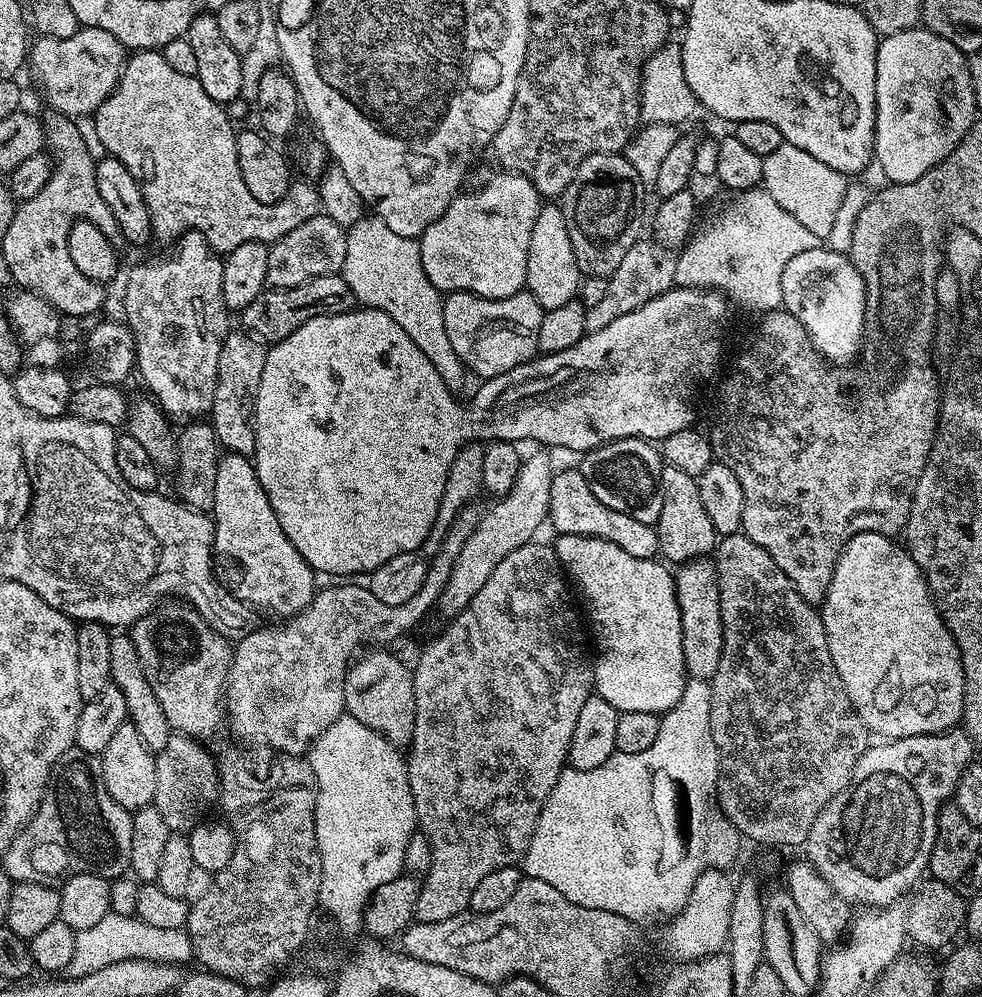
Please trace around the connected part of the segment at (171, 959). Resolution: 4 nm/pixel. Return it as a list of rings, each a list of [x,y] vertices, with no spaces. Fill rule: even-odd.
[[[109,910],[106,918],[102,918],[94,926],[90,926],[90,930],[77,932],[74,942],[74,958],[66,972],[68,976],[85,976],[86,974],[94,974],[96,970],[103,970],[106,966],[114,966],[116,962],[126,962],[127,960],[149,960],[150,962],[184,966],[187,960],[191,961],[192,959],[192,943],[184,928],[165,930],[163,926],[150,926],[147,922],[136,919],[135,916],[114,914]]]

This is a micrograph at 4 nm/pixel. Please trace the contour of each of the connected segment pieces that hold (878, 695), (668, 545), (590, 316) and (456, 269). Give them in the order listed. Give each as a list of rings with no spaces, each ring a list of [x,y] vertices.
[[[859,532],[851,536],[840,551],[836,560],[834,574],[830,578],[828,593],[822,607],[819,609],[820,617],[826,630],[826,642],[830,646],[830,658],[834,658],[834,666],[838,670],[838,678],[842,678],[842,686],[846,686],[846,694],[852,703],[852,711],[858,714],[861,722],[867,726],[869,733],[878,735],[884,740],[897,740],[911,736],[935,736],[938,732],[955,729],[964,719],[964,671],[962,658],[950,630],[940,617],[940,609],[932,598],[932,591],[928,588],[926,578],[908,553],[903,543],[897,542],[890,536],[883,536],[880,532]]]
[[[661,467],[660,497],[662,510],[654,525],[660,543],[659,555],[676,566],[707,557],[715,549],[718,537],[714,522],[710,522],[710,514],[706,514],[706,506],[702,506],[697,477],[677,468]]]
[[[641,238],[634,246],[630,246],[630,251],[627,252],[626,258],[622,258],[618,270],[614,270],[614,274],[607,277],[609,285],[606,295],[599,303],[587,308],[586,333],[602,330],[602,326],[610,326],[610,322],[622,318],[622,314],[630,314],[630,310],[646,306],[646,302],[658,298],[658,294],[666,294],[675,285],[676,256],[663,244],[648,240]]]
[[[507,170],[497,171],[485,185],[458,194],[450,206],[418,239],[422,270],[441,294],[469,292],[482,298],[510,298],[526,288],[526,254],[530,254],[530,230],[542,207],[540,191],[525,176]]]

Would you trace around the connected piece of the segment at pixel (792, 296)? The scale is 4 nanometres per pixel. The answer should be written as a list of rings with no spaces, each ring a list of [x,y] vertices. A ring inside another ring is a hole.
[[[821,246],[794,254],[794,258],[786,262],[786,270],[782,270],[782,298],[783,311],[794,314],[794,318],[802,322],[812,345],[825,361],[835,365],[855,358],[860,340],[862,344],[866,336],[866,286],[862,274],[858,274],[845,253]]]

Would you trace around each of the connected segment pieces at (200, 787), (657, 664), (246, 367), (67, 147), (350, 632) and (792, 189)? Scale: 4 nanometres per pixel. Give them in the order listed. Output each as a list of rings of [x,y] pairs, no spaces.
[[[173,734],[170,742],[166,742],[166,750],[155,753],[154,806],[166,821],[169,833],[188,834],[208,816],[212,804],[214,808],[217,803],[220,794],[218,764],[204,748],[207,747],[201,741]]]
[[[566,534],[557,535],[555,539],[556,557],[567,579],[573,585],[576,583],[588,599],[588,620],[592,623],[590,636],[596,639],[592,666],[595,695],[606,698],[619,713],[642,710],[663,714],[670,711],[682,698],[682,690],[690,679],[682,658],[682,618],[673,569],[656,558],[634,558],[626,554],[622,546],[614,546],[614,542],[602,538]]]
[[[229,331],[222,354],[218,354],[218,378],[210,423],[221,449],[252,458],[256,454],[256,395],[258,382],[262,382],[262,366],[266,366],[268,348],[247,331],[239,331]]]
[[[49,111],[47,115],[48,117],[46,115],[43,117],[42,123],[46,133],[46,152],[53,163],[52,173],[42,186],[42,190],[34,194],[34,198],[17,207],[10,222],[10,230],[6,230],[2,254],[6,258],[11,283],[13,285],[16,283],[17,289],[38,294],[51,308],[55,308],[61,317],[92,316],[103,306],[106,288],[105,285],[86,278],[86,274],[81,274],[78,266],[74,266],[68,249],[68,235],[79,220],[88,220],[93,224],[95,220],[112,220],[114,214],[108,216],[110,206],[106,206],[102,194],[98,194],[96,161],[92,160],[81,135],[78,134],[75,119],[63,116],[61,112]]]
[[[469,502],[461,508],[460,512],[454,518],[454,522],[449,526],[446,531],[439,537],[440,540],[440,553],[436,557],[431,557],[428,573],[422,582],[422,586],[418,586],[414,598],[406,598],[406,602],[402,602],[402,606],[386,606],[386,602],[378,602],[378,598],[374,598],[374,594],[363,583],[360,582],[336,582],[333,588],[321,587],[313,596],[311,604],[303,608],[296,616],[289,616],[283,622],[276,622],[273,628],[260,628],[257,630],[249,631],[247,636],[240,637],[238,643],[232,650],[232,664],[228,667],[228,682],[224,690],[224,699],[226,701],[226,724],[227,727],[232,727],[232,732],[237,736],[240,741],[245,745],[248,744],[264,744],[260,746],[267,746],[272,750],[279,750],[282,752],[289,752],[292,756],[304,756],[308,749],[324,731],[333,724],[339,716],[345,715],[344,711],[344,683],[346,682],[346,674],[348,673],[348,665],[352,663],[354,657],[361,651],[360,644],[368,644],[364,646],[388,646],[391,640],[396,640],[403,634],[407,628],[412,628],[428,610],[437,605],[440,599],[440,594],[446,582],[450,578],[450,574],[454,570],[454,562],[458,558],[458,554],[462,551],[462,546],[466,546],[466,538],[470,538],[470,534],[474,534],[474,526],[478,526],[480,521],[481,509],[475,508],[475,503]]]
[[[785,142],[774,150],[774,154],[764,157],[762,166],[762,178],[764,179],[762,188],[810,234],[826,238],[830,234],[830,229],[834,227],[834,218],[838,214],[838,206],[842,206],[842,198],[846,194],[850,183],[849,177],[838,170],[830,170],[826,162],[818,162],[818,158],[806,154],[806,150],[798,150],[798,146]]]

